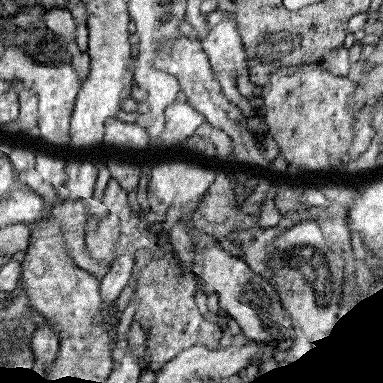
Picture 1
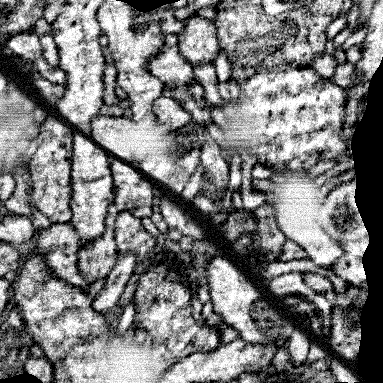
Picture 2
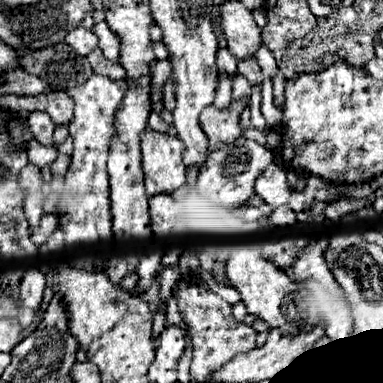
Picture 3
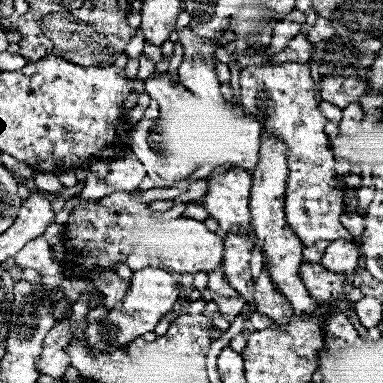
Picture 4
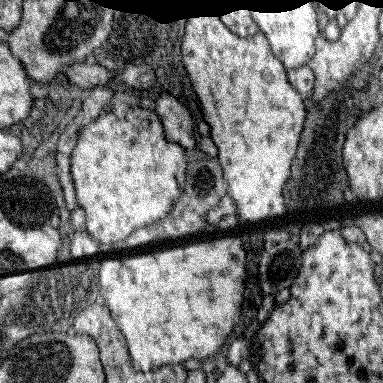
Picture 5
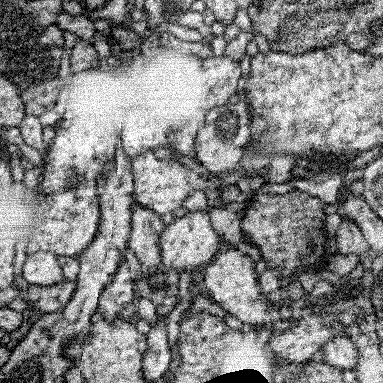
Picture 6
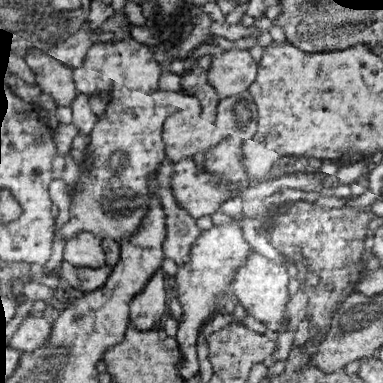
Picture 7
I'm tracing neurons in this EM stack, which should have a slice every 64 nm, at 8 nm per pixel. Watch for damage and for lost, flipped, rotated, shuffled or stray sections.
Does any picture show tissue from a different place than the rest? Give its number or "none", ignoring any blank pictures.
5

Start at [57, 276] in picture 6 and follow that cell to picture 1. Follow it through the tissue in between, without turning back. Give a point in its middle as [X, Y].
[21, 206]

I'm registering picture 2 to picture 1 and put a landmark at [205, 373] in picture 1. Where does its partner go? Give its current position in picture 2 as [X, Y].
[201, 381]

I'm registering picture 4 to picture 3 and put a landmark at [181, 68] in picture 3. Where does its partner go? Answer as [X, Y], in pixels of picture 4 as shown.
[214, 63]

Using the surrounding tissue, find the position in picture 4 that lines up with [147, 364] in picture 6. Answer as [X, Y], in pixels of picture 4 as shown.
[238, 375]

